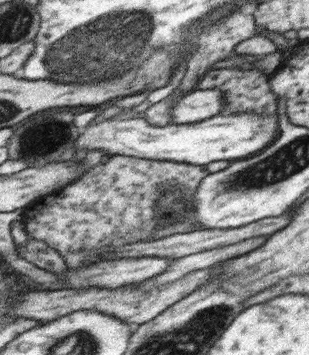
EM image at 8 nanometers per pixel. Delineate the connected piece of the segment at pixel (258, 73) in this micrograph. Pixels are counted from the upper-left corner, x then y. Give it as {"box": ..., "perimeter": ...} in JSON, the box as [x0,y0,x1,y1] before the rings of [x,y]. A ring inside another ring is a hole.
{"box":[196,69,278,115],"perimeter":[[[220,69],[210,70],[197,82],[196,89],[220,89],[224,93],[223,114],[262,113],[271,115],[277,111],[278,95],[267,87],[267,75],[262,70]]]}

